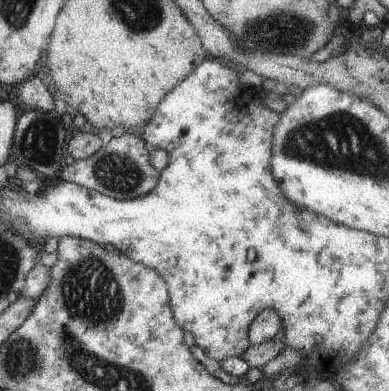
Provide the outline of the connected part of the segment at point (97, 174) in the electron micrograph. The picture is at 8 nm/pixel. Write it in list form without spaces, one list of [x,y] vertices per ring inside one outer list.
[[[127,132],[120,138],[113,137],[93,156],[74,161],[73,164],[65,166],[63,171],[59,171],[56,178],[63,178],[64,181],[93,189],[102,195],[120,201],[139,198],[153,190],[160,175],[160,171],[151,166],[150,149],[151,147],[143,142],[139,135]]]

